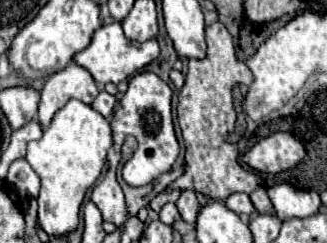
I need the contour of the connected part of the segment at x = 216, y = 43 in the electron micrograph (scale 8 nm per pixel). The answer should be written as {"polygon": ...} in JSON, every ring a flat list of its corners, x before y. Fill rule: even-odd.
{"polygon":[[215,23,207,27,207,57,205,59,191,59,189,71,185,77,185,85,179,93,179,105,177,105,177,117,185,139,185,173,175,179,163,193,159,193,149,207,153,211,161,211,165,203,171,201,171,189,193,189,197,193,203,193,215,201,225,201,231,193,251,193,261,185,261,179,257,175,249,175,249,171,243,171,239,165,239,151,237,145,227,143,227,133,233,131,235,125,235,109,233,109,233,97,231,87,239,82,253,82,253,75,249,67,235,57,235,47,229,31,223,23]]}

